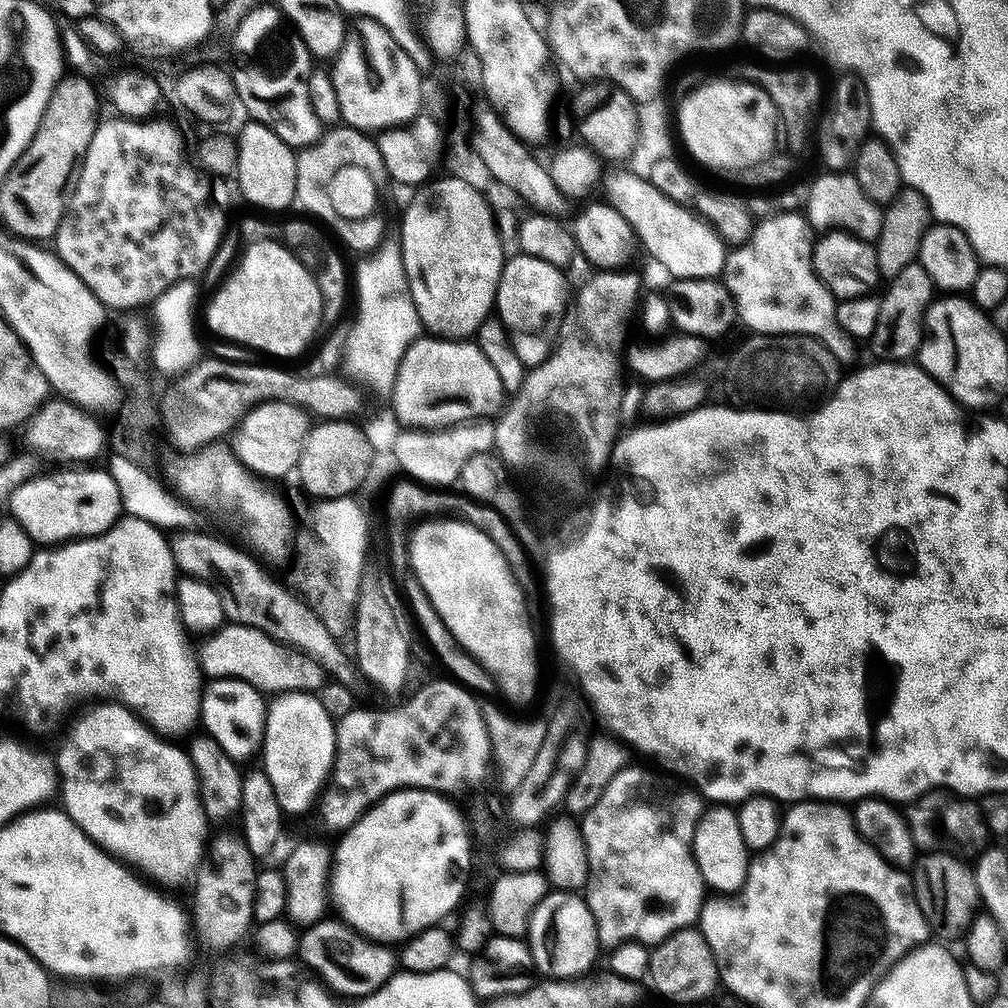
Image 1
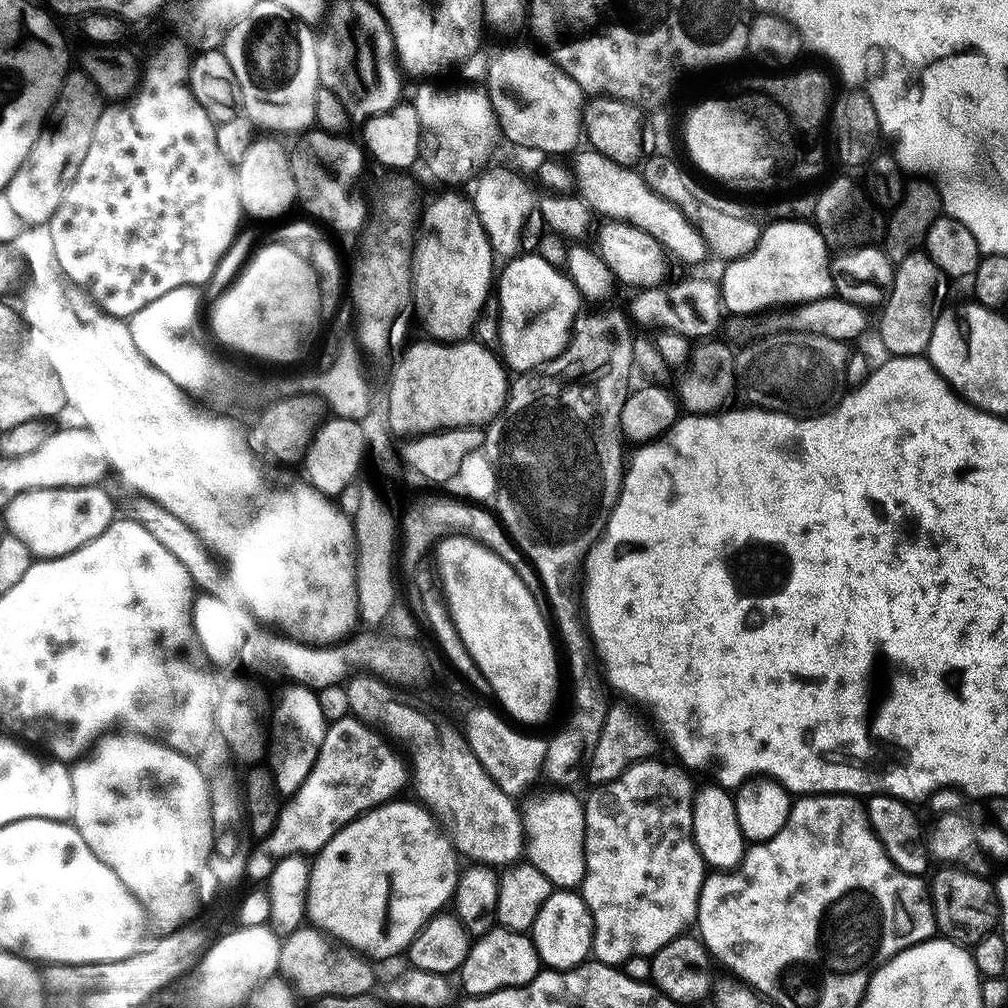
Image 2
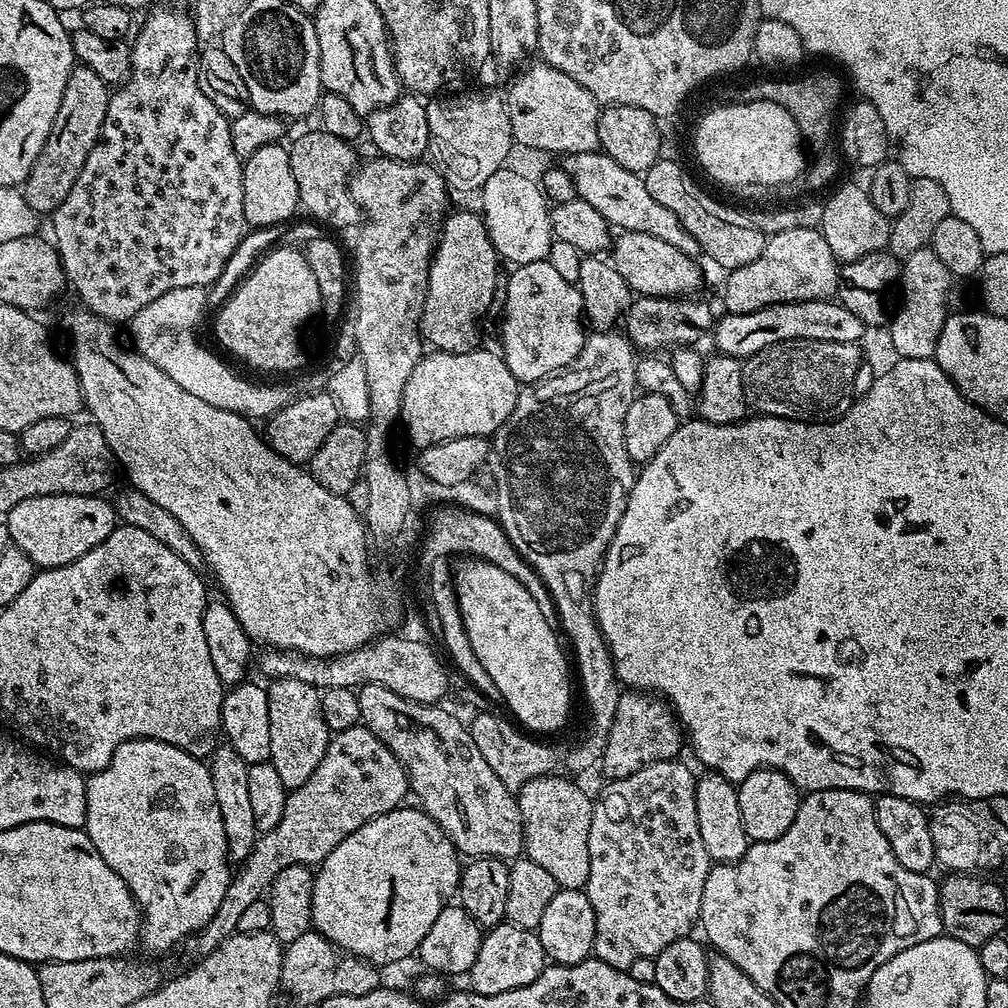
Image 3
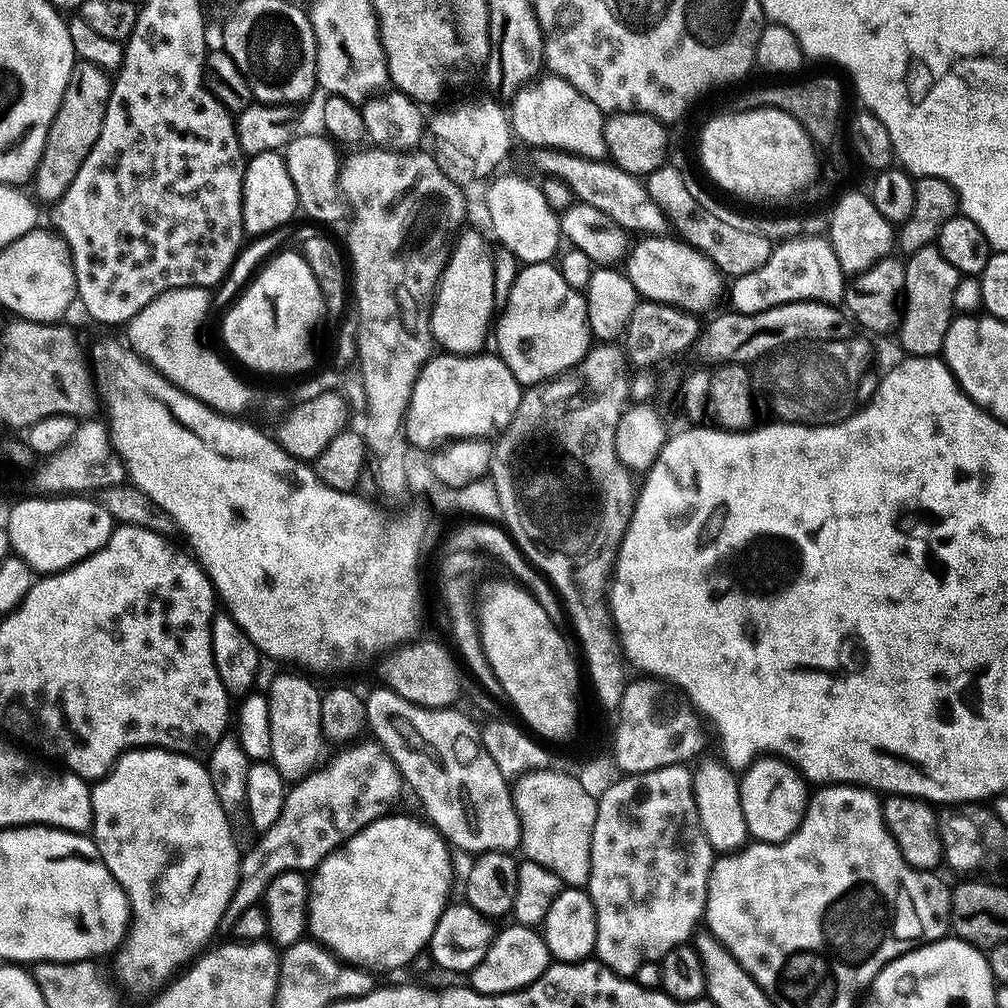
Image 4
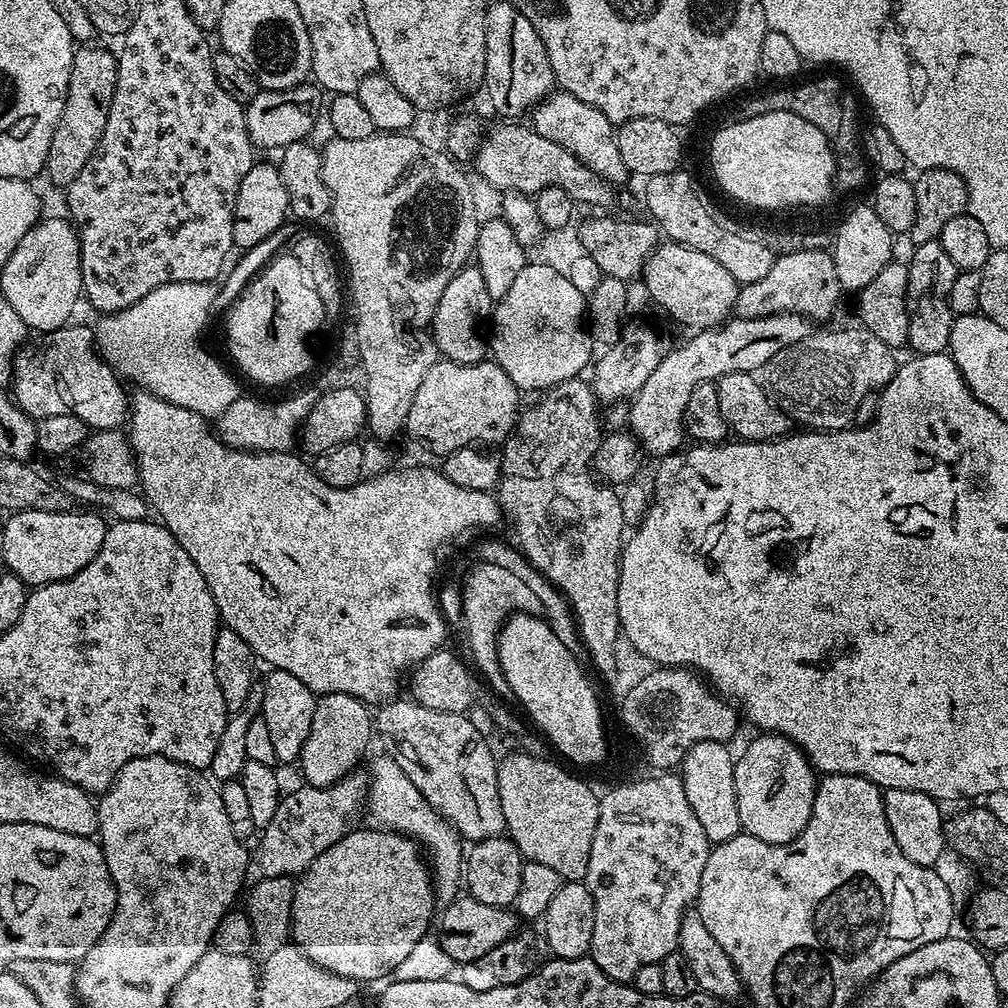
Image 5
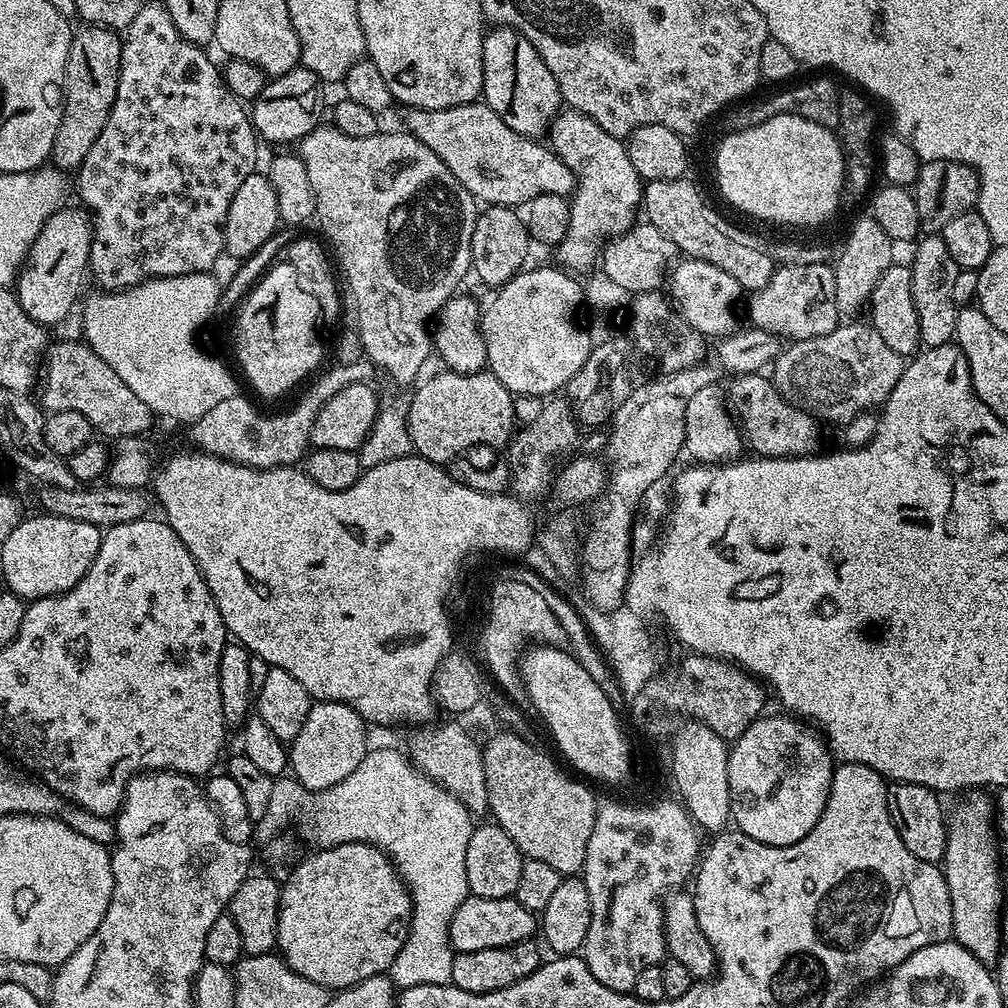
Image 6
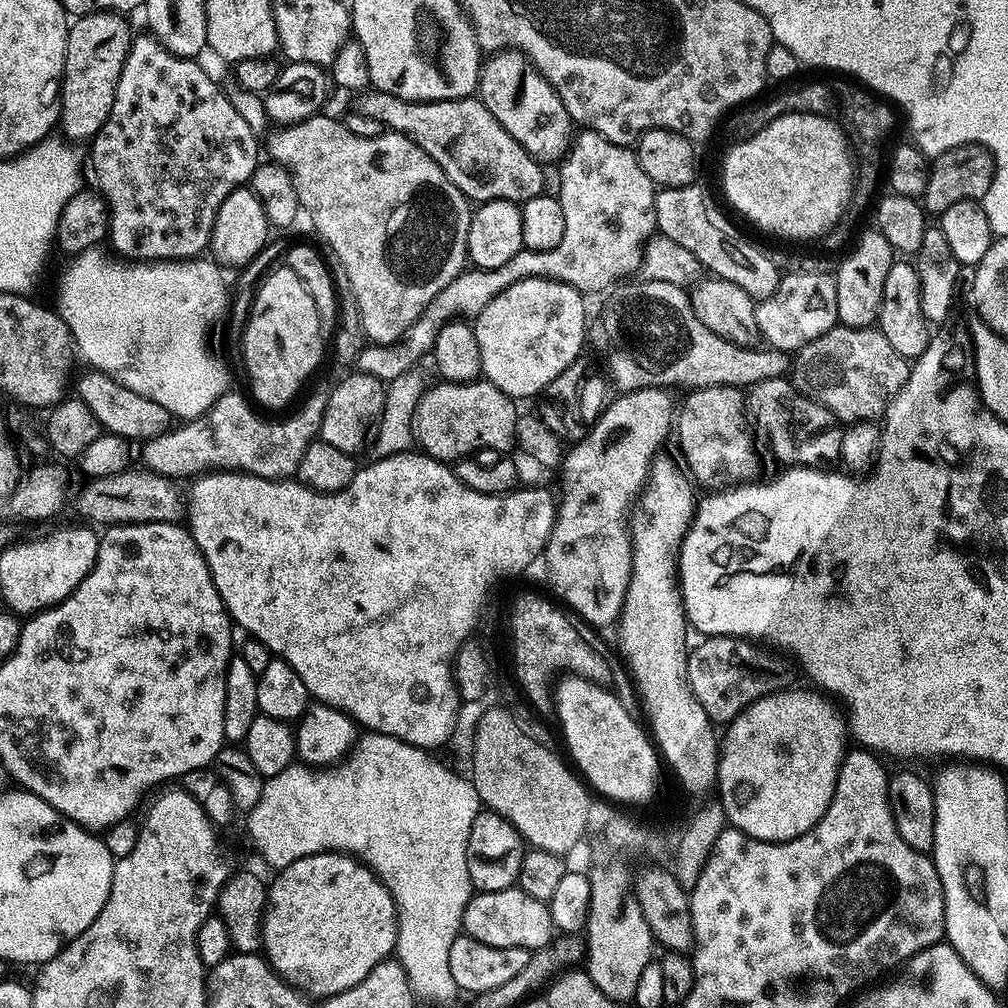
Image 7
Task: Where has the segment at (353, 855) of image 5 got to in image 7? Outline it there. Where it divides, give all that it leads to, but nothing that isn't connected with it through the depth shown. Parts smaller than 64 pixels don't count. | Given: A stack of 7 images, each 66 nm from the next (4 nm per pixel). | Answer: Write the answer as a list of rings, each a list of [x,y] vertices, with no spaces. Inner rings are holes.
[[[319,852],[306,858],[298,858],[298,862],[290,862],[290,866],[277,871],[275,876],[276,881],[270,884],[268,888],[268,906],[264,915],[264,946],[262,952],[275,972],[293,988],[300,989],[301,992],[312,998],[333,996],[342,990],[350,990],[350,986],[358,986],[358,982],[362,982],[362,978],[366,978],[366,974],[370,974],[370,970],[374,970],[374,966],[378,966],[378,962],[389,959],[395,953],[396,939],[400,929],[400,921],[396,914],[396,900],[392,897],[392,891],[388,889],[388,885],[367,863],[343,852]]]

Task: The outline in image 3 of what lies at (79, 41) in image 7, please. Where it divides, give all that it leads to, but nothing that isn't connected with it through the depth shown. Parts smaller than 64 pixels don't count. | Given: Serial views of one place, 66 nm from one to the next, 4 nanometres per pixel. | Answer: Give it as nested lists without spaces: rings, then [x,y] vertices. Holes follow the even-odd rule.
[[[83,66],[73,67],[58,106],[58,114],[54,114],[50,134],[22,185],[24,203],[33,213],[55,212],[56,207],[70,194],[74,182],[78,182],[78,174],[82,174],[82,166],[86,166],[90,150],[100,140],[109,95],[109,85],[104,84],[102,78],[94,74],[94,70]]]

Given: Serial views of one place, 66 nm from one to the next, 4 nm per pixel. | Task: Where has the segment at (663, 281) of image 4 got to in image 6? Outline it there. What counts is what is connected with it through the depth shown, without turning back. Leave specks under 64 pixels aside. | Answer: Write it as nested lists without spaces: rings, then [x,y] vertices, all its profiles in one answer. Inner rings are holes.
[[[680,258],[673,263],[666,276],[666,292],[673,304],[680,310],[680,316],[690,322],[705,338],[723,338],[737,331],[736,303],[742,297],[742,289],[726,270],[710,266],[710,262]],[[668,284],[668,288],[667,288]]]

